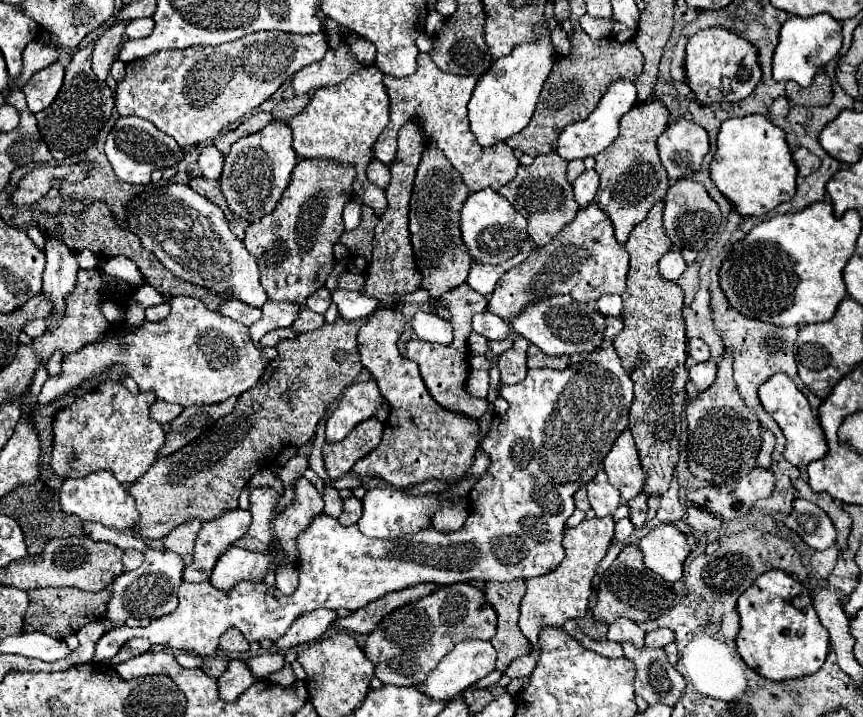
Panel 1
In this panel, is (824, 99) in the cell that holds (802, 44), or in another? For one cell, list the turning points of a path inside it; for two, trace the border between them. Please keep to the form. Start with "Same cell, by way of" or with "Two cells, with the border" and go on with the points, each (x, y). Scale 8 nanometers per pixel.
Two cells, with the border (786, 82), (794, 81), (797, 82), (800, 86), (808, 87), (814, 83), (815, 77), (818, 75), (818, 72), (820, 72), (820, 70), (825, 69)

